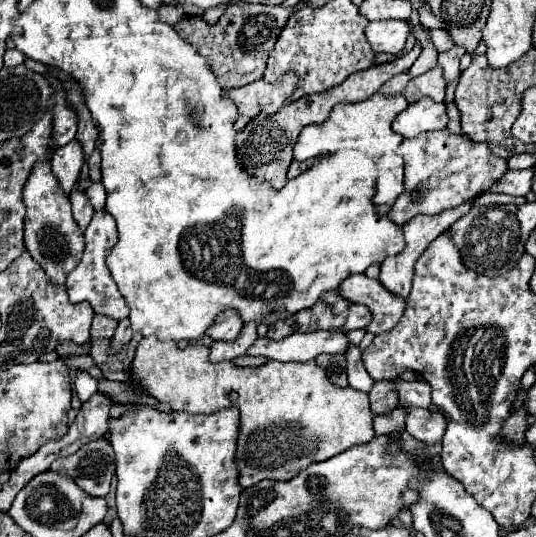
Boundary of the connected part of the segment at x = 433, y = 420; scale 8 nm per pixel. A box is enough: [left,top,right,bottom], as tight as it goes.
[406,409,446,445]

